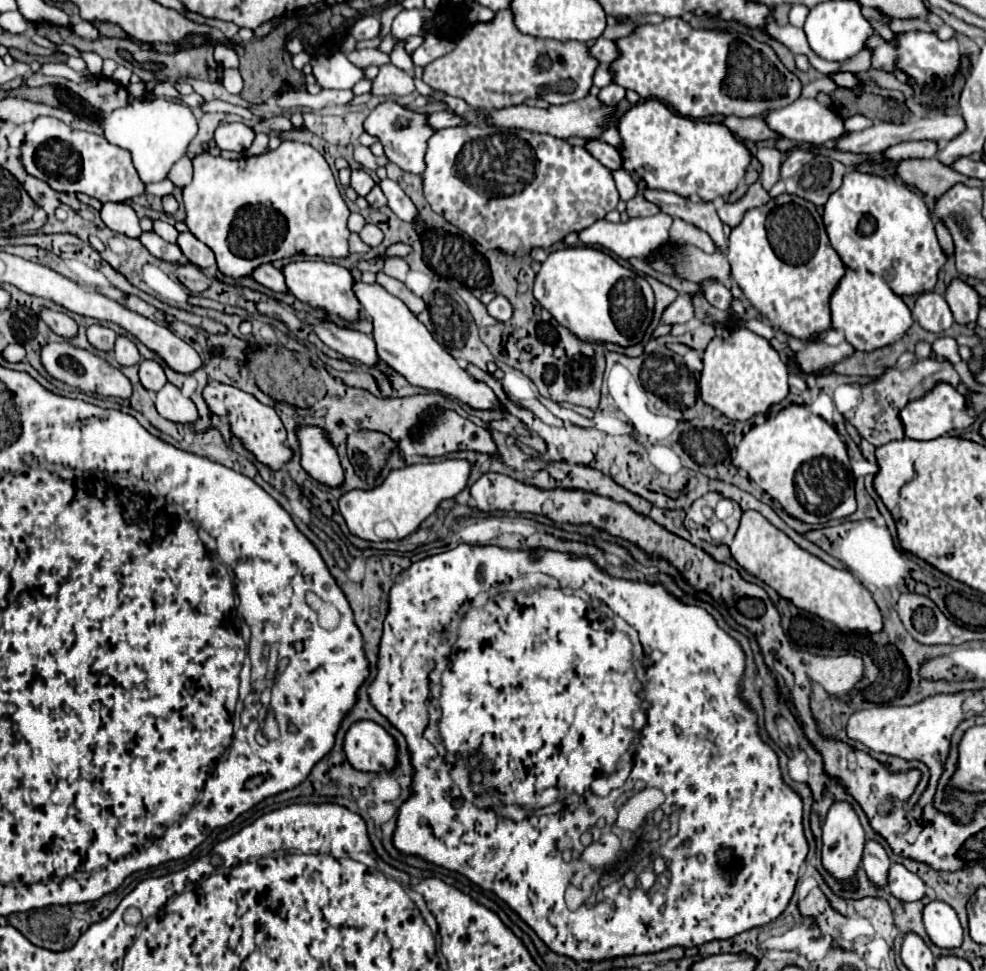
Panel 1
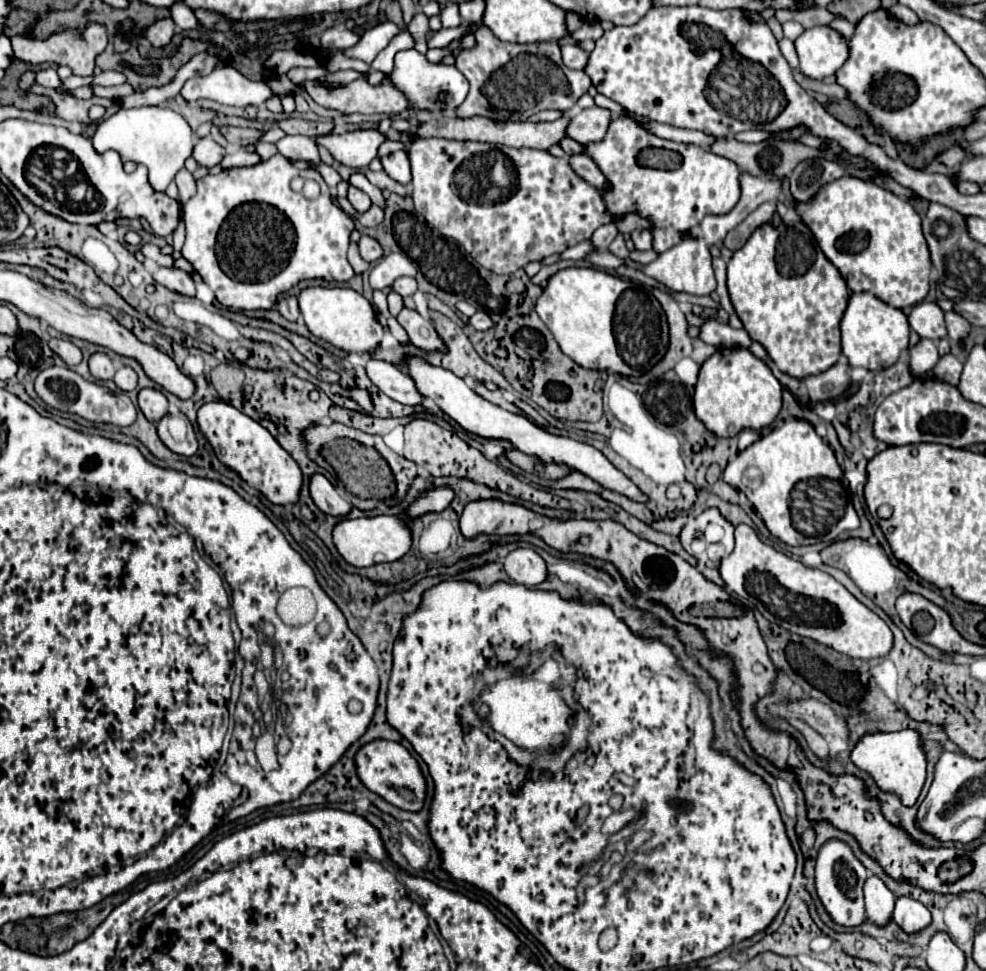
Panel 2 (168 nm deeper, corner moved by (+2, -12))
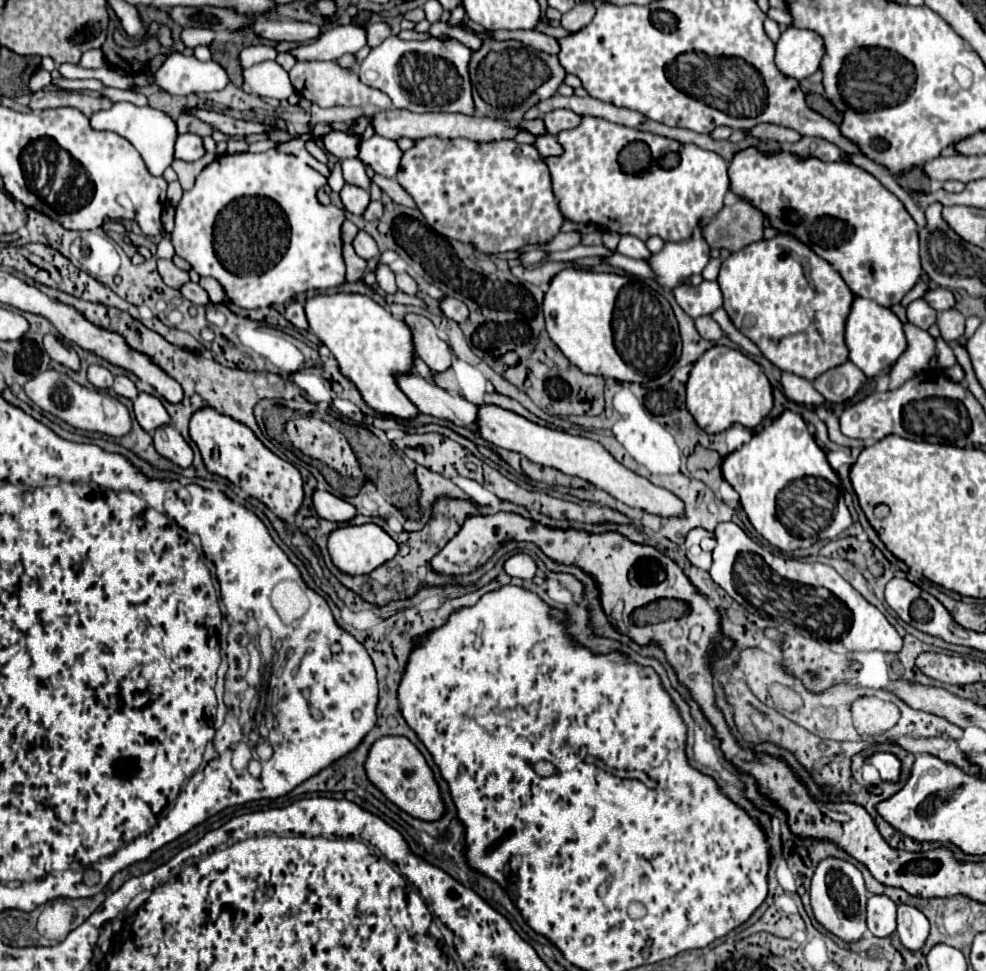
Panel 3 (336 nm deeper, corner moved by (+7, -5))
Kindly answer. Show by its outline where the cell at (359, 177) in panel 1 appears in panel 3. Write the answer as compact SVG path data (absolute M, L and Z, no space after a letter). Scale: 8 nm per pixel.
M345 184L341 190L341 200L343 200L345 210L349 210L353 214L363 214L367 204L369 204L369 192L359 188L359 186Z

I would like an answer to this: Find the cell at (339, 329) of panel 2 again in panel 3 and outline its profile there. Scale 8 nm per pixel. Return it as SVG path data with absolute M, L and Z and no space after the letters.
M355 292L317 294L307 298L303 306L311 332L335 354L341 372L359 388L363 400L373 410L401 420L409 420L419 414L393 380L395 372L409 370L413 356L411 330L403 320L393 318L369 296Z

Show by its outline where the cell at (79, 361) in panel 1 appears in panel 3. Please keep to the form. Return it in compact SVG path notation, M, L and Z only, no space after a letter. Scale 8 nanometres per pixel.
M45 370L45 374L37 374L29 378L25 384L25 394L45 412L55 414L57 418L69 422L75 428L81 430L95 430L109 436L125 436L131 430L131 416L125 404L121 404L117 398L111 398L109 394L101 390L89 390L75 380L71 380L67 374L57 370Z

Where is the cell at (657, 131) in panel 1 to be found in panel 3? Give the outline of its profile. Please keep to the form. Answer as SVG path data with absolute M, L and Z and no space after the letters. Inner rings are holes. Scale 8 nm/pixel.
M593 116L583 118L583 122L577 128L563 130L559 134L559 144L565 150L563 156L545 158L545 162L549 164L549 170L553 176L553 190L559 200L563 216L573 222L591 222L591 224L599 226L601 230L633 234L633 236L641 238L643 242L651 236L661 236L665 242L679 242L679 240L691 238L695 234L695 230L699 228L699 222L701 222L699 218L711 220L723 208L723 198L729 190L729 176L727 176L729 164L719 154L701 150L699 146L693 146L693 144L681 144L681 142L665 138L665 136L657 136L657 134L641 132L641 130L627 128L621 124L613 124L605 118L593 118ZM635 140L643 140L643 142L635 142ZM629 142L635 142L635 146L639 150L639 154L635 154L635 158L637 158L637 162L641 162L641 170L625 174L617 162L617 156L619 156L621 148ZM651 152L653 152L653 158L651 158ZM679 156L681 156L681 162L679 162ZM659 160L661 160L661 166L659 166ZM677 162L679 162L679 166L677 166ZM649 164L651 164L649 174L643 174L643 170ZM663 168L671 168L671 170L663 170ZM637 174L643 174L643 176L637 176Z

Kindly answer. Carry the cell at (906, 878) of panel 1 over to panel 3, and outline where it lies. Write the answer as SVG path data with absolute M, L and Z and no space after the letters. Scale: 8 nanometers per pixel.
M901 904L897 906L897 934L905 948L919 950L929 936L929 920L915 906Z

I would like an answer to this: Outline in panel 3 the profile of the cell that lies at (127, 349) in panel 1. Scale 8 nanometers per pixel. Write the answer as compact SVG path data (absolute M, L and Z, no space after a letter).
M119 374L119 376L115 376L115 382L113 382L113 390L119 394L119 396L125 396L125 398L135 398L137 396L137 388L135 388L135 384L127 378L127 376L123 376L123 374Z

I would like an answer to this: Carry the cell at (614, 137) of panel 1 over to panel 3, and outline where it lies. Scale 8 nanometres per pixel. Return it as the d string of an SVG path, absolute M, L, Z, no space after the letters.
M553 110L553 112L543 116L543 122L545 122L547 132L557 136L563 130L577 128L581 124L581 116L573 114L573 110Z

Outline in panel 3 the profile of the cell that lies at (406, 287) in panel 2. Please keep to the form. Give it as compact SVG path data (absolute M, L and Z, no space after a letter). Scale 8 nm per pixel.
M399 272L399 274L397 274L397 286L399 286L399 290L403 290L405 294L417 294L417 292L419 292L417 282L415 282L409 274L405 274L405 272Z

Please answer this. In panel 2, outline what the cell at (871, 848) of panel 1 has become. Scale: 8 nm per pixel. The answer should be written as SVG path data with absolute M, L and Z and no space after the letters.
M870 875L864 885L864 897L866 897L868 921L878 927L886 927L892 921L892 911L896 903L894 893L886 889L886 885L878 877Z

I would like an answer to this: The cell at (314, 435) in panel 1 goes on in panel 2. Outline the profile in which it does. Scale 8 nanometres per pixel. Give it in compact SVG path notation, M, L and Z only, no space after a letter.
M312 475L310 495L312 495L316 507L326 515L346 517L352 511L352 505L338 495L334 485L324 475Z

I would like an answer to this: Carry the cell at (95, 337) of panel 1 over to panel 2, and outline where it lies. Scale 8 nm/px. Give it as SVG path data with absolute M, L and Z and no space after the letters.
M104 353L92 355L90 361L88 361L88 365L90 365L90 373L94 375L94 379L108 381L108 379L114 377L114 365L112 365L110 357L104 355Z

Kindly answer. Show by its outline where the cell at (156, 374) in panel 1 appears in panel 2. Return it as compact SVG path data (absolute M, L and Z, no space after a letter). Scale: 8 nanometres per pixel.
M142 389L138 393L138 405L144 417L152 423L158 423L168 413L168 401L166 397L156 389Z

